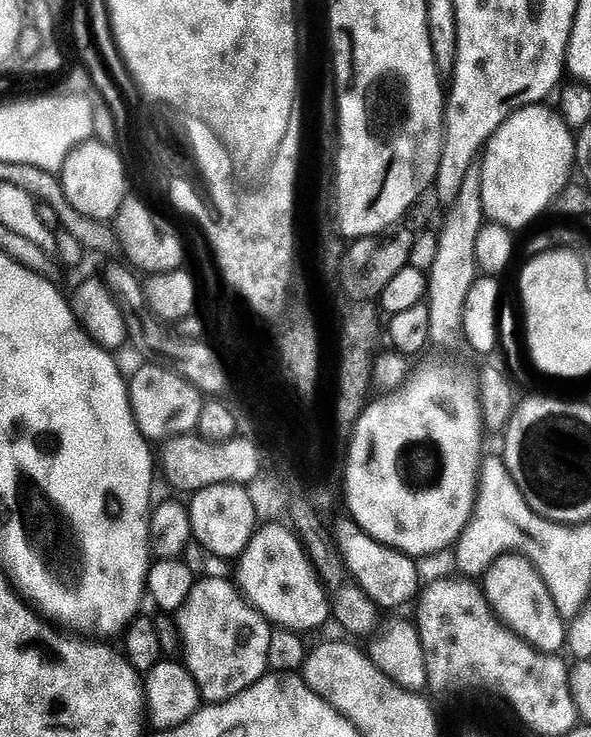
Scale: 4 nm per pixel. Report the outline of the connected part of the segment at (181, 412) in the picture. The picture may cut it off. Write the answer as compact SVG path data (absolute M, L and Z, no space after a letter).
M144 364L128 380L128 397L136 426L149 442L166 440L175 442L183 436L191 436L200 427L205 397L186 378L167 366Z

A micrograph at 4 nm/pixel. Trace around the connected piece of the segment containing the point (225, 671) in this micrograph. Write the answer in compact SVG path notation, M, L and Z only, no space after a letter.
M197 579L190 598L186 600L178 613L179 643L182 645L182 663L200 691L201 701L205 705L225 704L242 694L250 686L257 684L263 676L269 675L272 659L273 625L258 609L245 600L240 589L231 579Z

